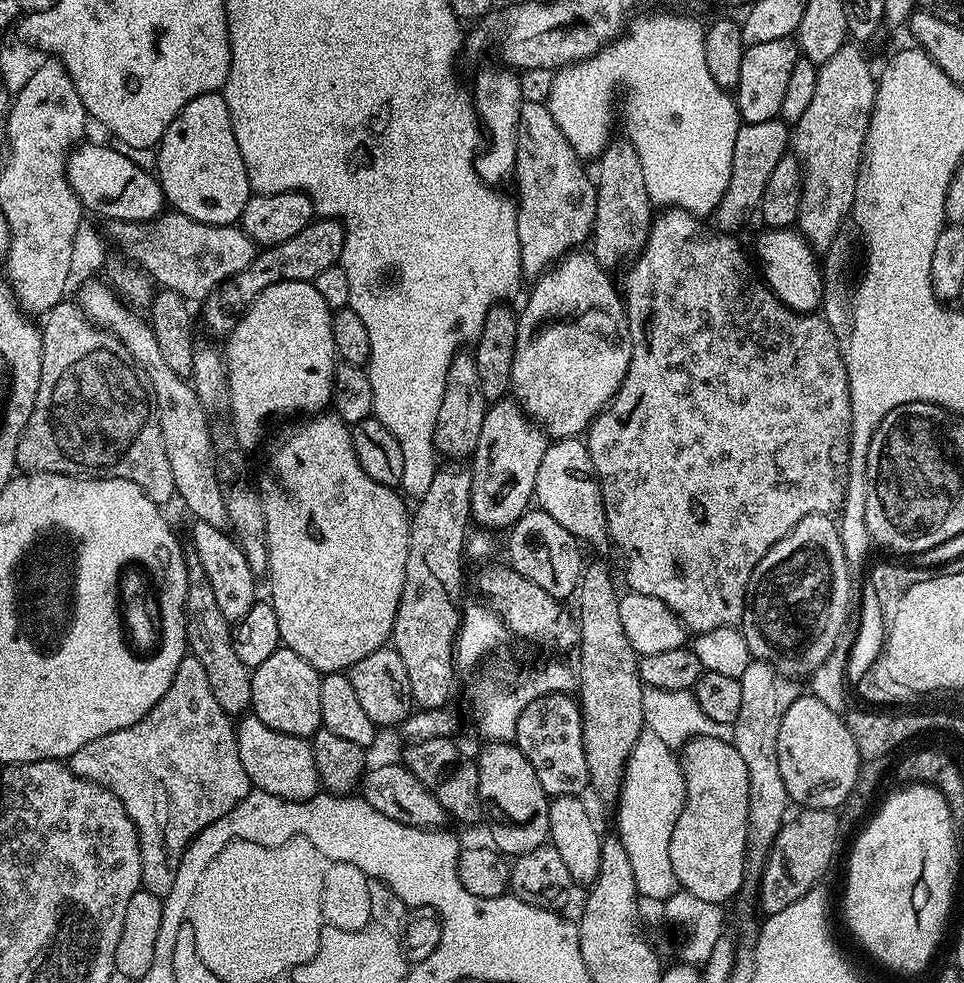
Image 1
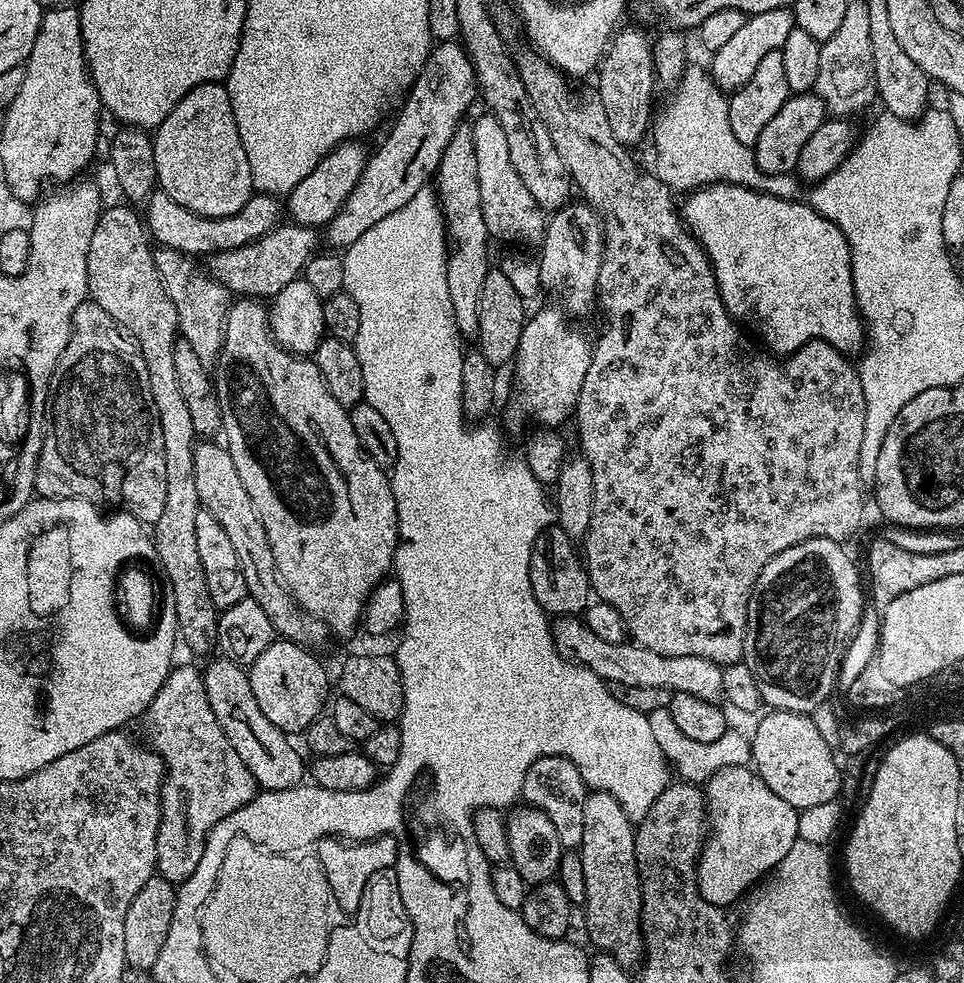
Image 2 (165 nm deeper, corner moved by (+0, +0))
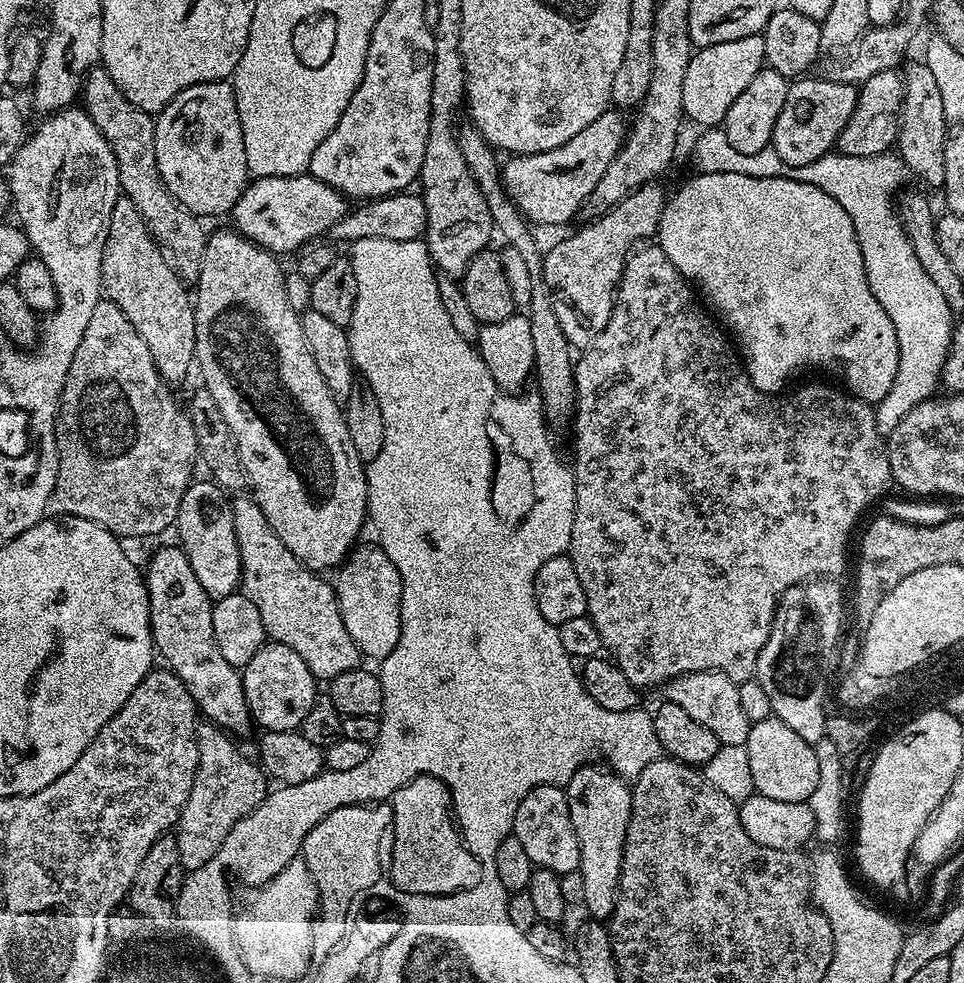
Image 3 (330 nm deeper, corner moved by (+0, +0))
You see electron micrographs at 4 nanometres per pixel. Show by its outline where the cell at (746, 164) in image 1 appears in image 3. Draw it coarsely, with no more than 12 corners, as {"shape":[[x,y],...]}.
{"shape":[[789,83],[770,147],[790,166],[833,151],[857,85]]}

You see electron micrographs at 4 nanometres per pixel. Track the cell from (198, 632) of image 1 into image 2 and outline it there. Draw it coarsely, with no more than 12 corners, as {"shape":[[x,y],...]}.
{"shape":[[105,207],[88,295],[150,374],[166,506],[150,535],[179,639],[217,647],[194,535],[198,437],[174,367],[180,323],[143,219]]}

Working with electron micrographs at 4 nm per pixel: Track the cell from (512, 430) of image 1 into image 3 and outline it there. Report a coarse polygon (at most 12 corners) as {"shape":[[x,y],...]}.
{"shape":[[643,184],[545,251],[573,349],[606,330],[634,245],[657,235],[666,192]]}

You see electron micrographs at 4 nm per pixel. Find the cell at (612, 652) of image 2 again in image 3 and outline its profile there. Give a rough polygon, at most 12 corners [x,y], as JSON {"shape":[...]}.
{"shape":[[691,672],[663,685],[663,699],[745,745],[752,723],[739,685],[721,672]]}

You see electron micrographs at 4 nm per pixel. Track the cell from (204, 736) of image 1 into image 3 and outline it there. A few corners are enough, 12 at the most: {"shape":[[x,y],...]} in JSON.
{"shape":[[201,723],[200,761],[174,829],[185,873],[206,866],[270,780]]}

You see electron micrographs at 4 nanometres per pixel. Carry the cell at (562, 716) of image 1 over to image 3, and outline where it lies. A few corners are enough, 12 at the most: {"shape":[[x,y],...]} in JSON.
{"shape":[[543,784],[515,810],[512,833],[535,867],[579,869],[567,791]]}

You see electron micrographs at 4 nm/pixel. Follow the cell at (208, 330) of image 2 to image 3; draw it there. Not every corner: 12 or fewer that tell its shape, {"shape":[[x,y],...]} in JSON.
{"shape":[[102,66],[82,107],[110,142],[123,199],[185,282],[209,233],[162,182],[156,121]]}

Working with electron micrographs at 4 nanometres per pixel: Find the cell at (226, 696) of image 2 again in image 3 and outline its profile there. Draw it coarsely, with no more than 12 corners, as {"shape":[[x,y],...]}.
{"shape":[[184,549],[146,567],[152,643],[197,709],[237,734],[244,678]]}

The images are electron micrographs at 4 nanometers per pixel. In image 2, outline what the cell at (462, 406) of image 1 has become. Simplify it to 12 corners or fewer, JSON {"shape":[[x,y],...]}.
{"shape":[[456,129],[434,177],[450,241],[456,328],[478,334],[490,271],[472,130]]}

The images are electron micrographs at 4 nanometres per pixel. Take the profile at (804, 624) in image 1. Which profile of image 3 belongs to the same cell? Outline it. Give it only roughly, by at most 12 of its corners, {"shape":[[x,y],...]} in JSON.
{"shape":[[813,578],[776,605],[754,677],[772,716],[825,739],[844,596]]}

